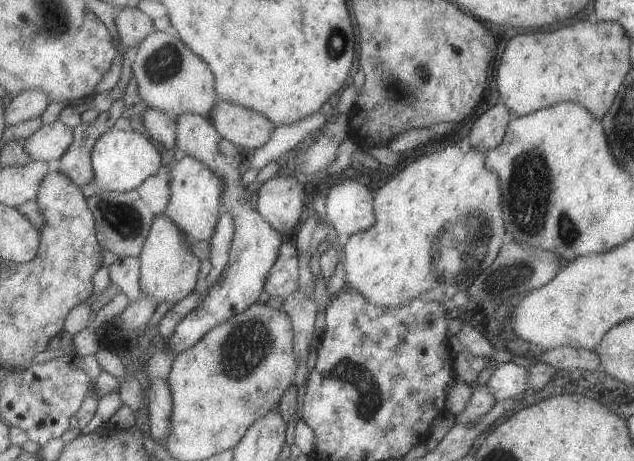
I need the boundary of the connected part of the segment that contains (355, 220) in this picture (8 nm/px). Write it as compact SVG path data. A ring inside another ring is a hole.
M345 180L330 189L327 215L337 233L347 239L377 225L376 197L365 183Z

